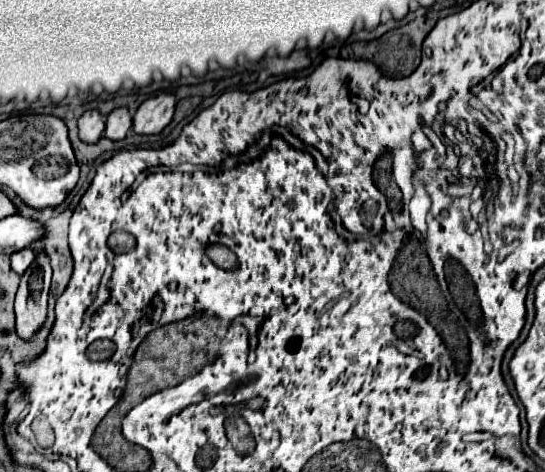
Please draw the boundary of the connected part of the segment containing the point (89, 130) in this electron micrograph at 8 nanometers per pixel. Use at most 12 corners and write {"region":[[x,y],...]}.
{"region":[[88,110],[78,120],[80,138],[94,144],[102,138],[106,118]]}

